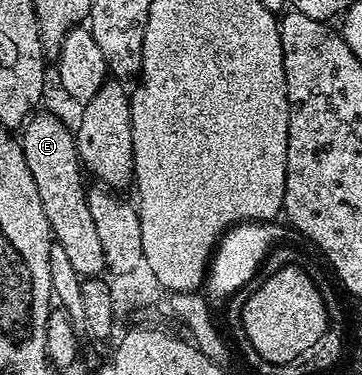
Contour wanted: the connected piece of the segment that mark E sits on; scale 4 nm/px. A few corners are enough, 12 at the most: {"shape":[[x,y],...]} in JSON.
{"shape":[[50,111],[20,128],[53,242],[80,277],[106,271],[75,132]]}

